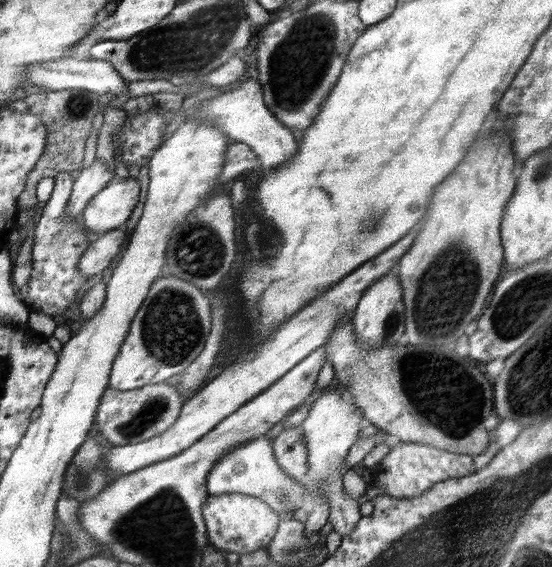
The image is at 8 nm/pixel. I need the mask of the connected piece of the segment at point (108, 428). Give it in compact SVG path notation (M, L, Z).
M165 382L144 385L142 388L129 391L107 389L98 409L96 423L99 425L99 433L111 445L138 444L173 428L178 421L179 411L182 411L181 405L183 401L177 387Z

